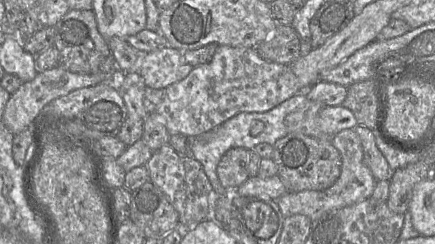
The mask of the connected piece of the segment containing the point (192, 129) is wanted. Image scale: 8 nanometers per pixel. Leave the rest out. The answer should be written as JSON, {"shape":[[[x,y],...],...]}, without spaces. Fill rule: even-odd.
{"shape":[[[219,45],[211,62],[194,67],[184,79],[164,89],[164,98],[156,113],[164,120],[170,135],[182,134],[187,138],[196,138],[238,113],[267,112],[293,95],[304,93],[305,90],[289,65],[266,61],[259,56],[255,48]]]}

